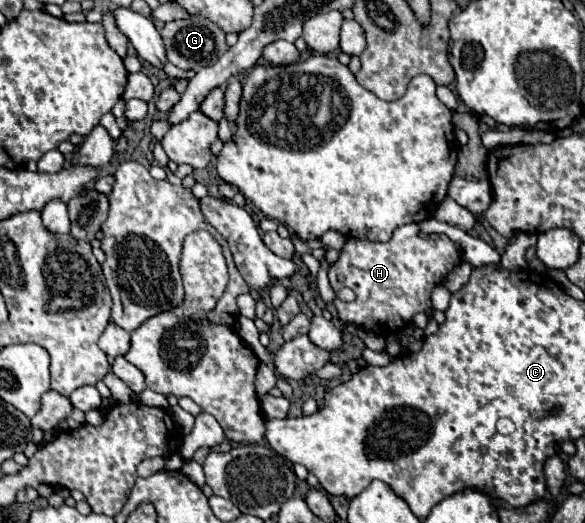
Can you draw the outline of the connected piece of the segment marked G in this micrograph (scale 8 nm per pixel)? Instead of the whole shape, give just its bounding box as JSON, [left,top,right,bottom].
[160,16,228,70]

